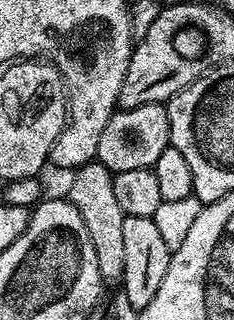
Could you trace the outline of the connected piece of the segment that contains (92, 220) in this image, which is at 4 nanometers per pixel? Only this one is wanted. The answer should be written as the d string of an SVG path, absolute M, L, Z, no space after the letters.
M94 159L88 165L82 165L72 174L67 200L83 215L83 223L91 235L91 247L95 247L95 259L99 259L99 275L102 282L120 282L125 266L123 248L123 219L126 217L123 207L115 199L113 174L100 161Z

